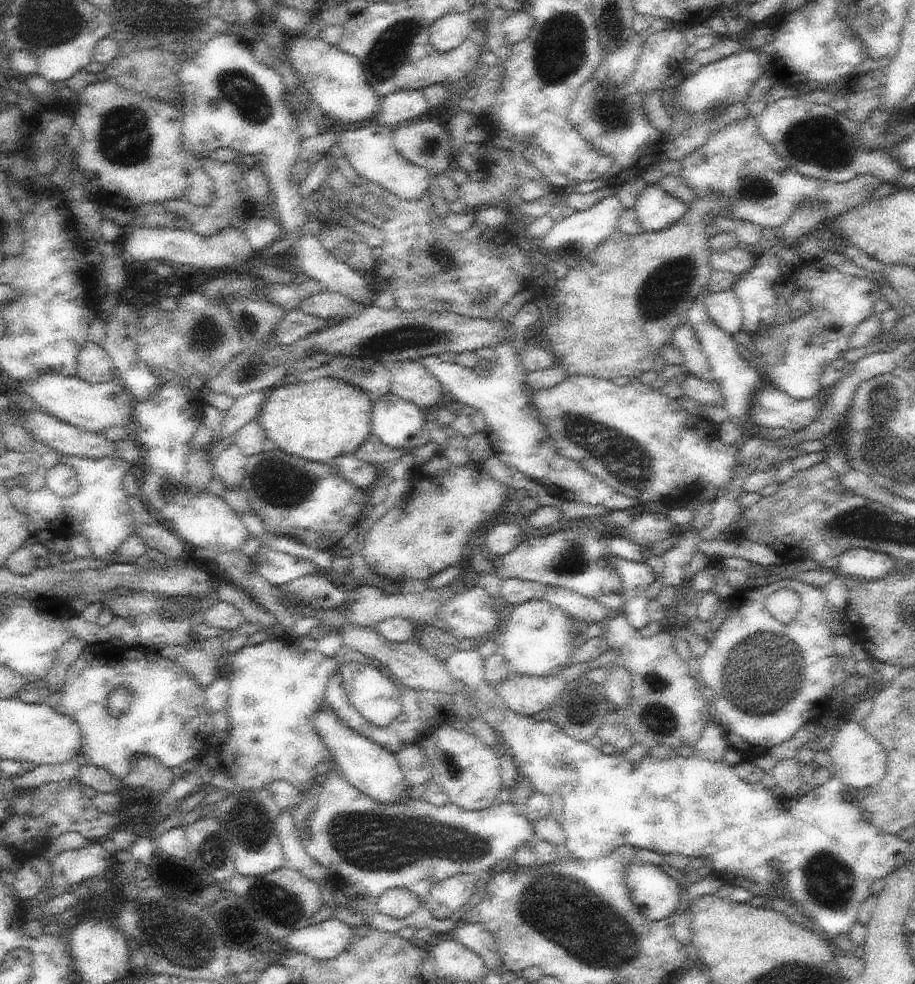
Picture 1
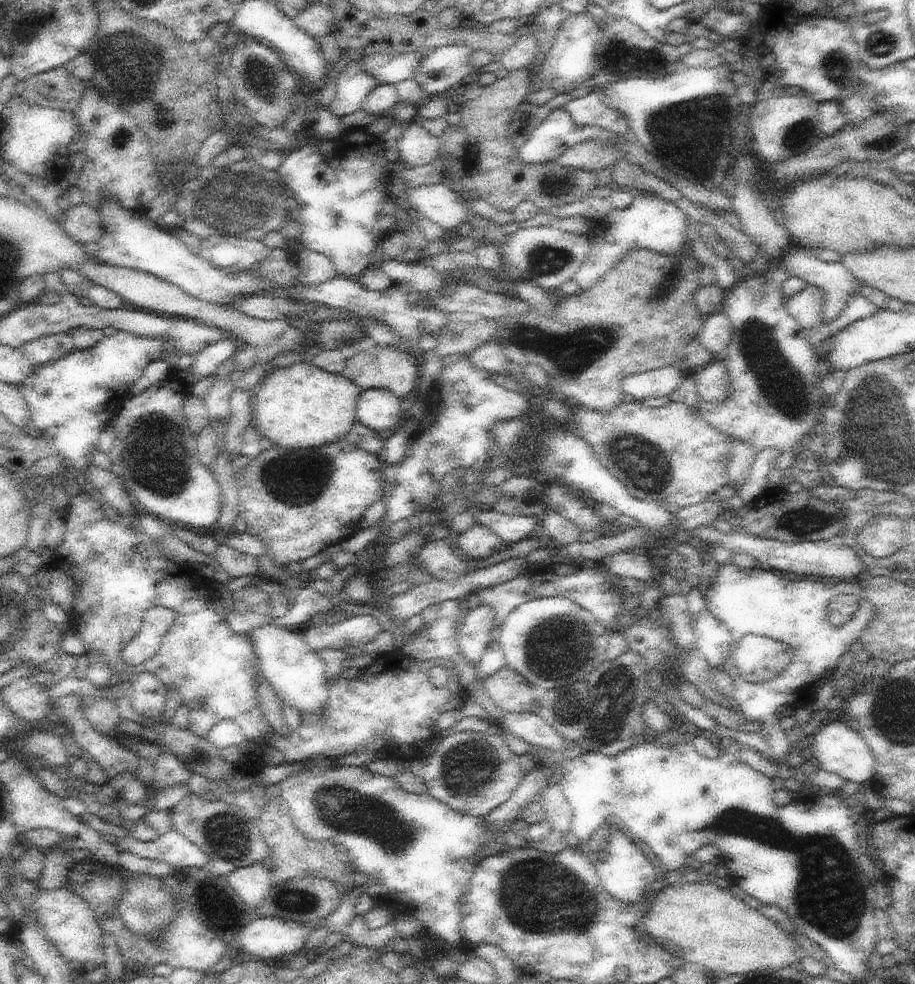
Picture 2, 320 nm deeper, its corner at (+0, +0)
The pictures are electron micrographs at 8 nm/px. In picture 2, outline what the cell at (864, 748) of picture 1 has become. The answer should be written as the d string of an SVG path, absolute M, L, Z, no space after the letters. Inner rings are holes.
M840 720L823 724L814 735L812 744L814 744L815 759L818 760L822 769L836 773L844 780L864 785L868 784L876 774L876 761L868 743L858 731L852 730Z

